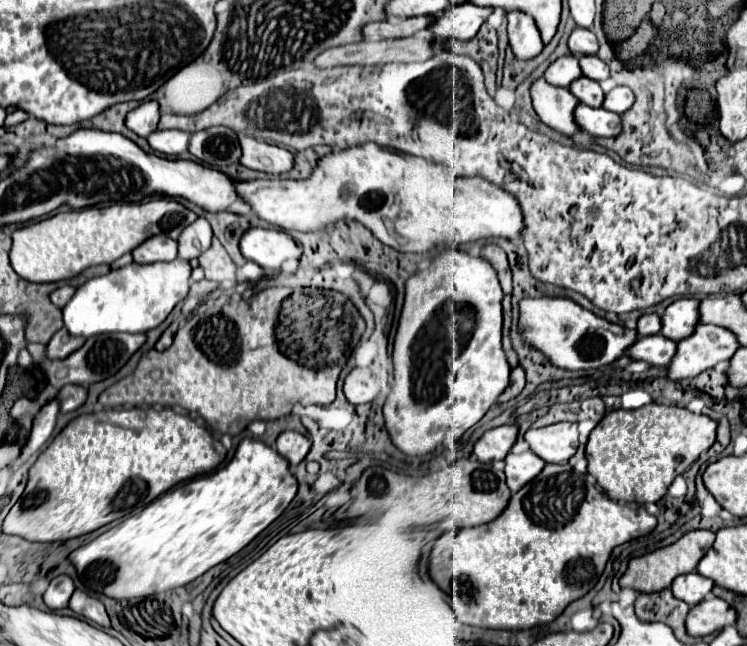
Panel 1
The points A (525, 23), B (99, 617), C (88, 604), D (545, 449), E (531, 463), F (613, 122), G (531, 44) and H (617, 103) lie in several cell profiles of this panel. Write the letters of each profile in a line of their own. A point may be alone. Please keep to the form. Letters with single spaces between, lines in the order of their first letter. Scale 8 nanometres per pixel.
A G
B C
D
E
F
H

